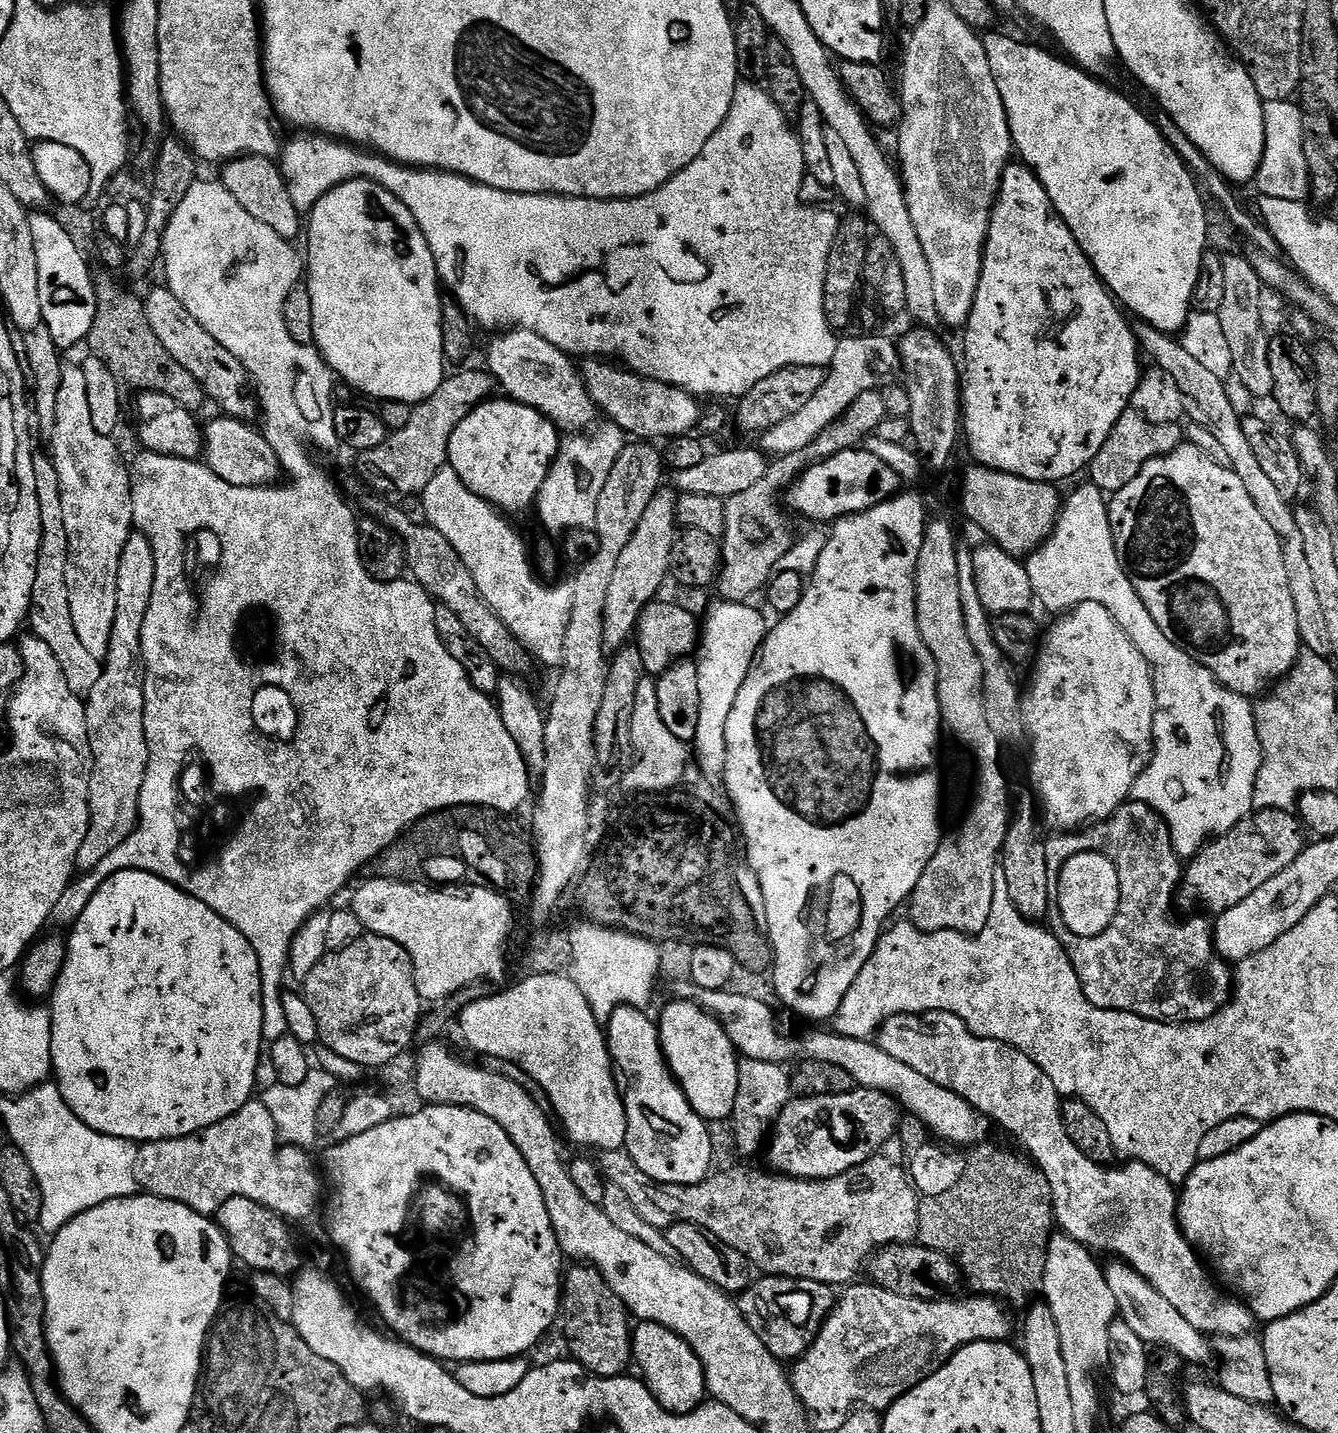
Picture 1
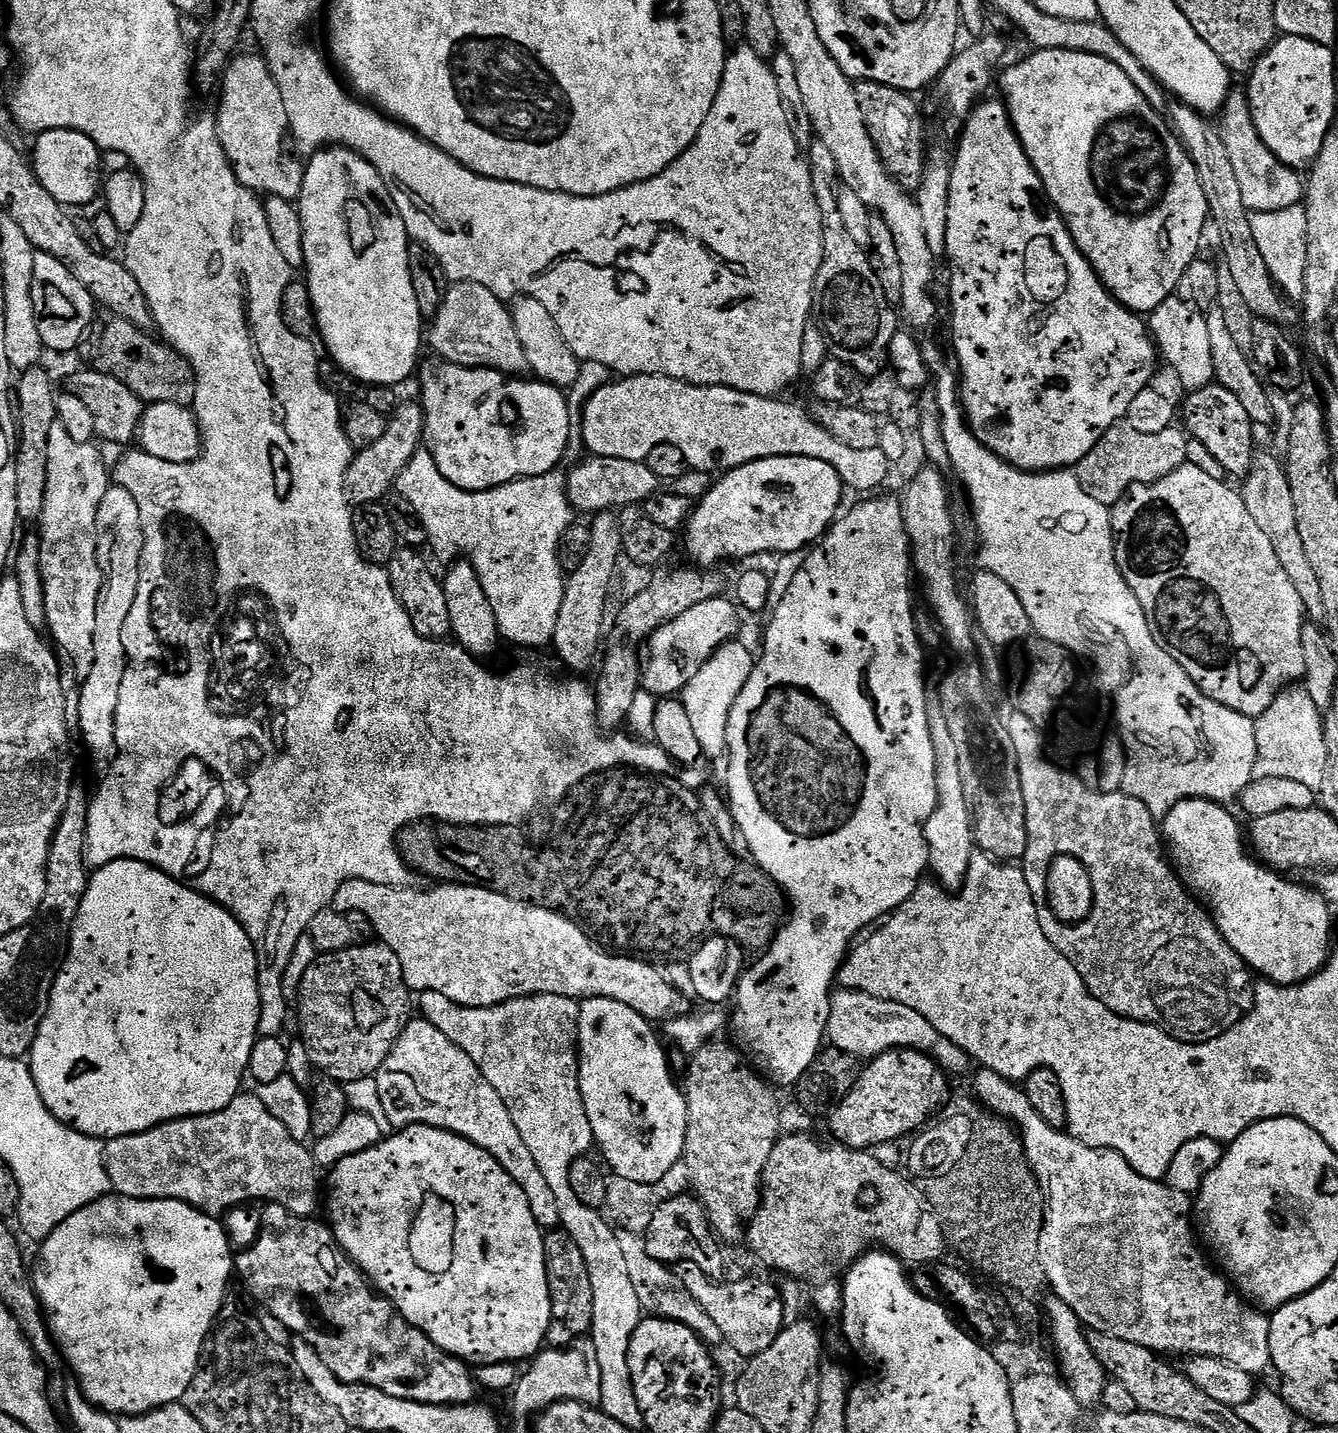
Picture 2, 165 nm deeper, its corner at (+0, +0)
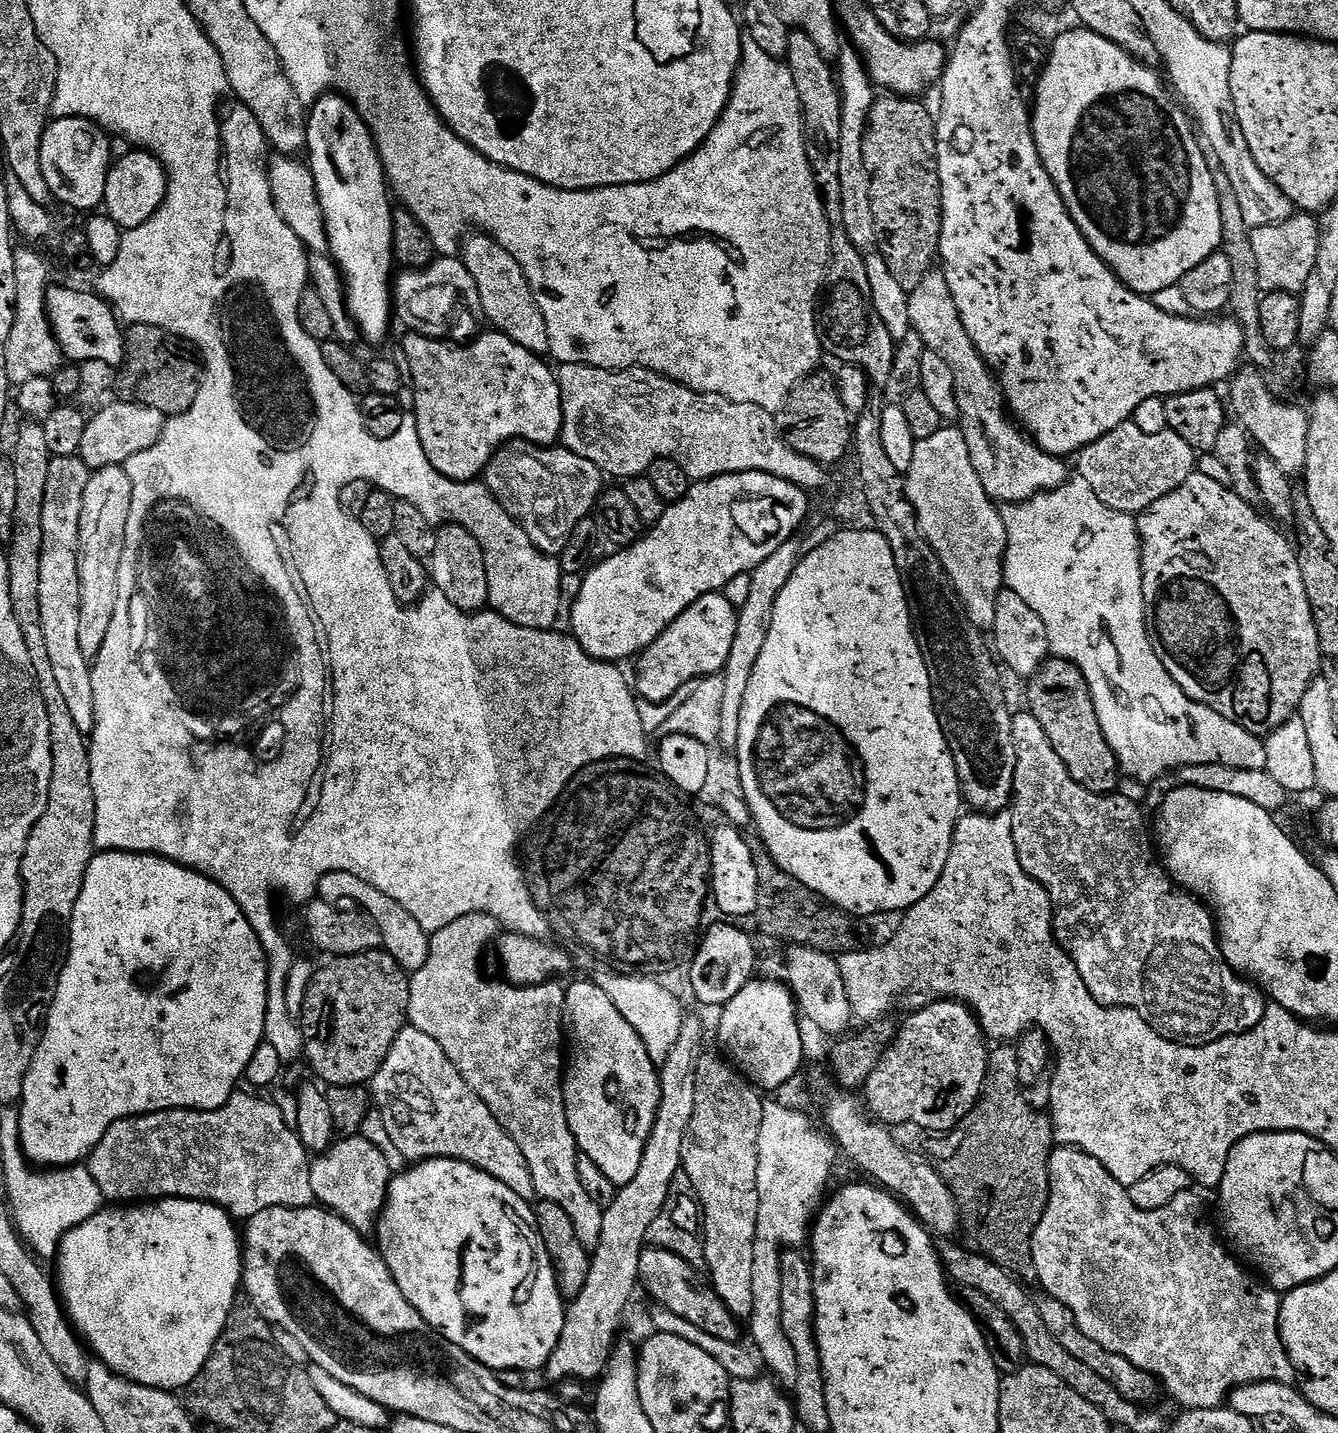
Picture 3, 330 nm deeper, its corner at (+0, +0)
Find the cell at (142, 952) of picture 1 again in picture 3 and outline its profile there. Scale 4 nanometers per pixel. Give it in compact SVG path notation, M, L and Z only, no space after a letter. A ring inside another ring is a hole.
M104 850L99 854L93 855L90 866L86 870L82 894L74 906L72 929L68 932L68 961L62 970L62 978L58 982L56 997L52 1003L52 1008L48 1011L48 1019L44 1025L44 1034L40 1037L40 1045L30 1062L30 1070L24 1079L24 1089L18 1101L18 1111L20 1114L20 1149L24 1151L25 1157L33 1165L43 1166L48 1170L76 1166L81 1162L87 1161L93 1150L98 1146L98 1142L102 1142L106 1130L110 1130L110 1126L114 1126L114 1122L125 1120L131 1116L145 1116L151 1112L165 1112L171 1108L193 1108L199 1112L209 1112L210 1110L218 1110L222 1106L226 1106L226 1102L237 1091L238 1085L236 1083L241 1083L250 1058L254 1058L254 1050L258 1050L258 1046L264 1040L267 993L268 959L264 953L264 941L257 934L256 928L250 926L246 914L240 908L240 903L217 880L211 880L208 876L203 876L202 873L195 872L193 868L185 868L183 864L176 864L173 860L169 860L163 856L154 856L142 852L130 852L127 850Z

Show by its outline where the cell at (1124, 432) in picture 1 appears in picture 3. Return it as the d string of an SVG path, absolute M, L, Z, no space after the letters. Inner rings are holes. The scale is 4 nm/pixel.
M1129 422L1118 426L1118 430L1110 430L1110 434L1098 438L1098 442L1086 446L1078 454L1078 475L1086 478L1090 490L1094 490L1110 510L1139 514L1154 506L1158 498L1166 498L1166 494L1178 490L1178 486L1197 471L1196 459L1196 449L1182 442L1178 434L1170 431L1145 434Z

